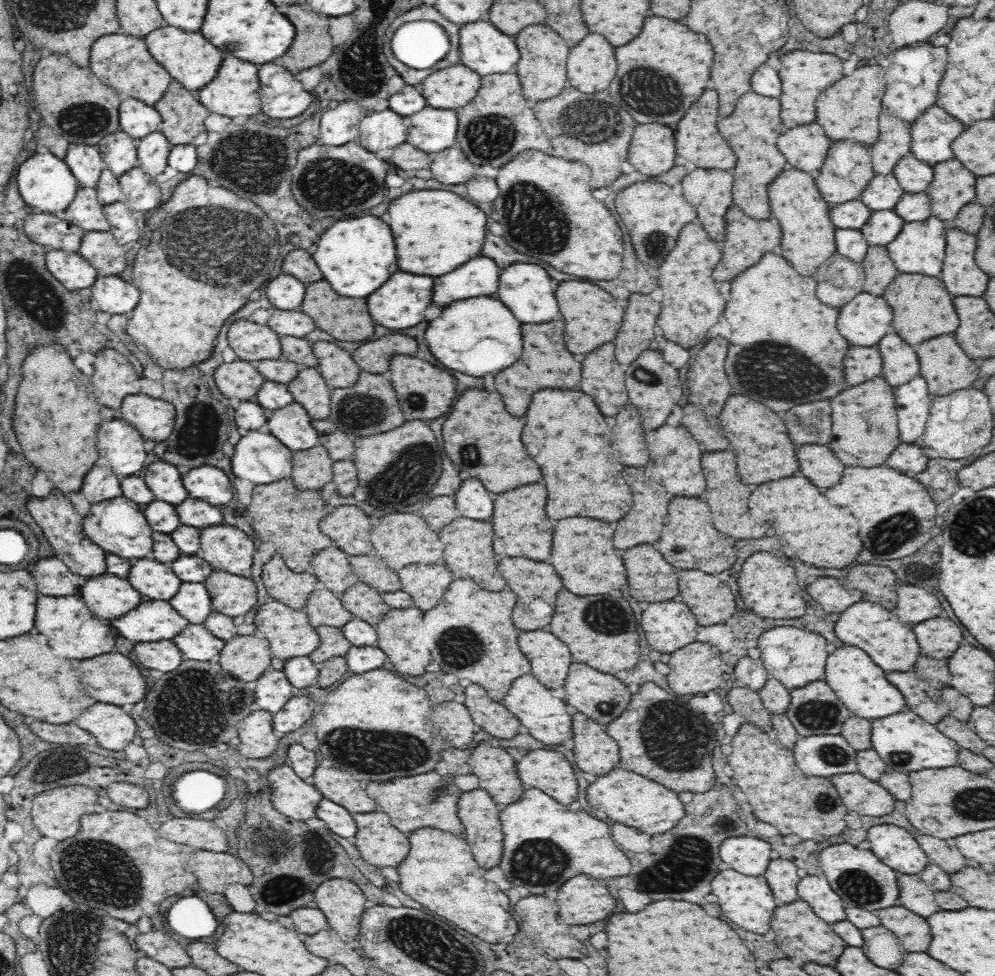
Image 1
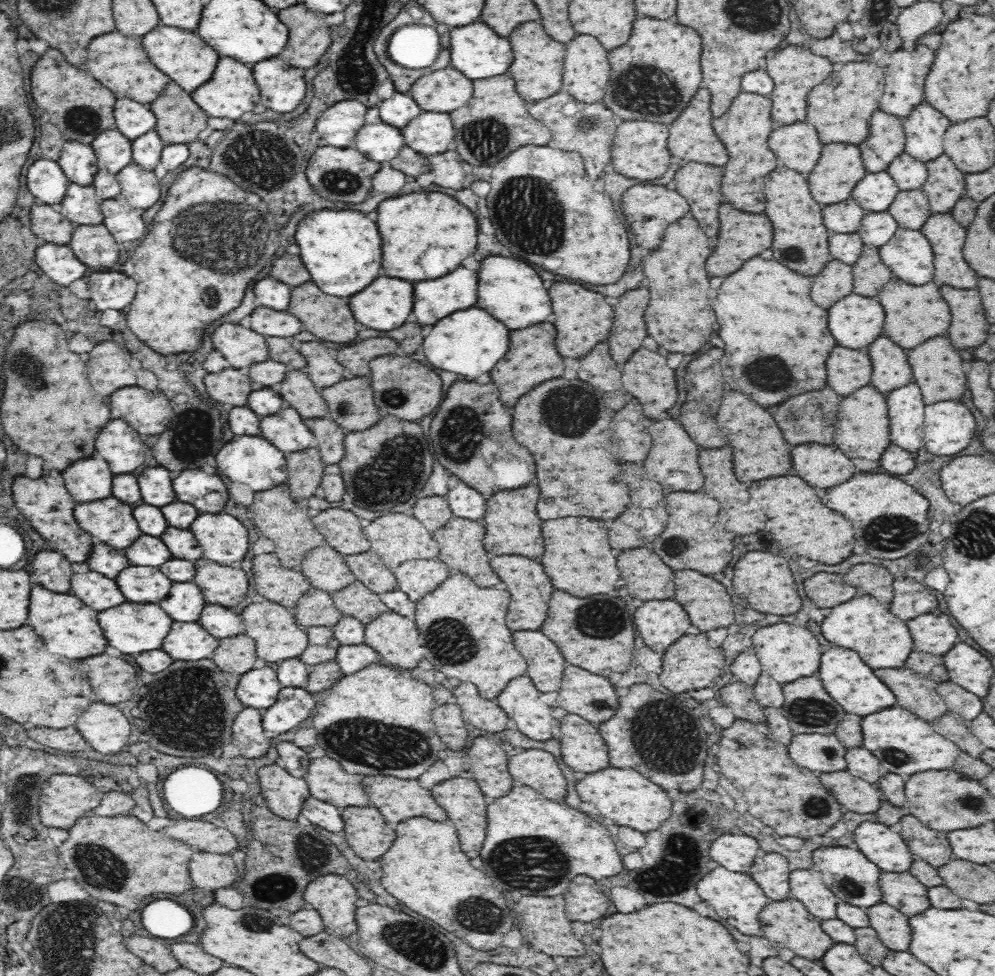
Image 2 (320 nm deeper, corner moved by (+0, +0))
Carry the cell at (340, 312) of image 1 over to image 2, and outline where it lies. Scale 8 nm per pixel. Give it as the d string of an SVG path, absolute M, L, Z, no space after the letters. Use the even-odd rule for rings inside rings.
M308 282L304 286L294 288L288 312L300 316L312 332L328 338L330 342L350 342L358 336L362 324L352 316L352 310L348 304L348 318L346 318L348 326L344 328L344 324L338 322L338 320L344 322L342 310L336 312L336 308L340 308L338 304L342 304L342 298L328 296L320 288L316 288L314 282ZM330 308L334 308L332 318L324 316L324 314L328 314Z

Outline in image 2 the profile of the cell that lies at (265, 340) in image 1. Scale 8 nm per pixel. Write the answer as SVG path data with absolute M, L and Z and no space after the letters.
M222 324L214 332L212 340L234 369L250 366L254 362L264 362L268 358L266 338L240 324Z

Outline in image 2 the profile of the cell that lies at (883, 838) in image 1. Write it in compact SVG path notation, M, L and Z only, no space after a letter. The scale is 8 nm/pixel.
M862 822L854 830L858 849L882 871L903 873L912 866L912 853L901 834L877 822Z

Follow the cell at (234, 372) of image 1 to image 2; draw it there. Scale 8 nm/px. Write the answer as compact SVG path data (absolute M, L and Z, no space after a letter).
M234 368L208 373L203 382L208 394L214 400L234 407L244 406L248 400L248 394L252 392L252 380Z

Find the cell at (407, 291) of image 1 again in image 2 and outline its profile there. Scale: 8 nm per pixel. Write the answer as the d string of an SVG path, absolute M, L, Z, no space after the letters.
M382 276L382 278L376 278L372 282L372 286L362 290L360 294L352 296L350 302L352 302L354 316L362 324L366 324L368 328L394 330L394 328L400 328L402 324L408 322L408 316L410 316L410 312L414 308L414 284L406 282L406 280L400 280L400 278Z

